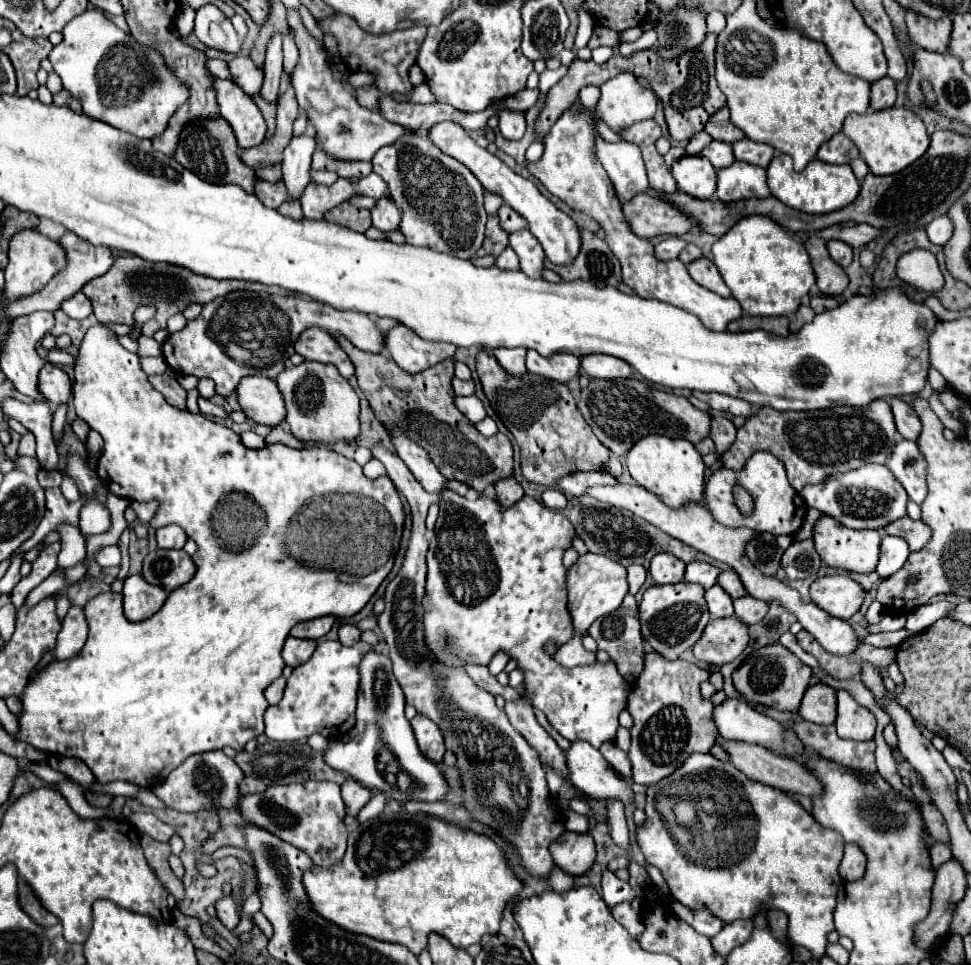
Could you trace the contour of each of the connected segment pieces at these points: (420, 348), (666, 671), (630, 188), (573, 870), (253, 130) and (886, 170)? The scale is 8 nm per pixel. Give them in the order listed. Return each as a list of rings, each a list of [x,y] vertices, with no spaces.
[[[400,324],[386,332],[384,354],[388,354],[402,370],[416,374],[422,372],[446,358],[452,358],[456,348],[452,344],[428,344],[422,342],[412,330],[402,328]]]
[[[646,652],[644,656],[644,668],[640,676],[636,678],[630,696],[628,696],[628,712],[634,720],[632,726],[632,746],[630,746],[630,762],[632,762],[632,780],[636,784],[652,786],[670,776],[680,764],[686,762],[686,758],[694,752],[710,752],[710,748],[716,744],[720,732],[714,724],[714,704],[710,700],[704,700],[700,696],[700,682],[708,680],[710,672],[698,668],[696,664],[690,664],[686,660],[664,660],[658,652]]]
[[[598,136],[596,154],[604,164],[604,170],[608,172],[622,204],[630,202],[636,194],[648,190],[646,168],[640,156],[640,148],[636,144],[630,144],[626,140],[622,140],[620,144],[610,144]]]
[[[564,832],[558,840],[552,842],[550,854],[566,874],[582,876],[592,868],[596,858],[596,848],[590,834]]]
[[[212,76],[212,84],[214,84],[220,116],[230,122],[238,146],[246,150],[262,144],[266,134],[266,122],[254,100],[230,80]]]
[[[886,108],[870,114],[850,114],[844,120],[842,132],[858,146],[862,160],[876,176],[888,176],[904,170],[906,166],[916,162],[930,146],[930,136],[922,120],[912,110],[904,108]]]

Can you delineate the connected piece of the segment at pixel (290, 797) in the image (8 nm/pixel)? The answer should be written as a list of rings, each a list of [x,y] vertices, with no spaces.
[[[306,780],[302,784],[270,786],[262,794],[248,794],[240,800],[242,814],[248,822],[266,828],[282,840],[304,850],[316,866],[332,868],[346,852],[348,826],[344,824],[346,806],[340,796],[340,786],[328,780]]]

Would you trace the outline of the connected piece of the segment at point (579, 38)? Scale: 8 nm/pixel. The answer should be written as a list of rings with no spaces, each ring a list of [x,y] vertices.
[[[584,8],[578,10],[580,14],[580,26],[578,26],[578,34],[576,34],[576,42],[574,42],[574,52],[578,52],[580,48],[584,48],[592,36],[592,30],[594,30],[594,20],[592,20],[592,14],[586,12]]]

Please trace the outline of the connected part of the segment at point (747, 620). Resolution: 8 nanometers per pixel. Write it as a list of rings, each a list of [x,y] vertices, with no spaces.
[[[744,596],[744,598],[740,598],[740,600],[734,602],[734,612],[736,612],[736,616],[738,616],[744,624],[752,626],[752,624],[758,624],[758,622],[766,616],[766,612],[768,612],[768,602],[756,600],[756,598],[752,598],[752,596]]]

